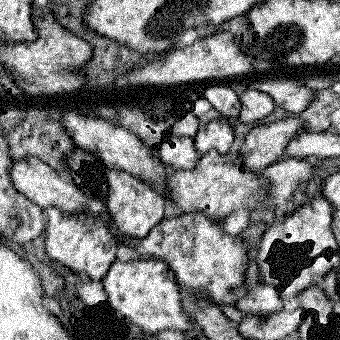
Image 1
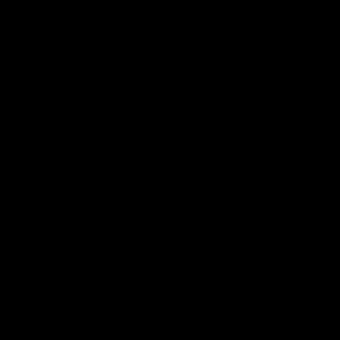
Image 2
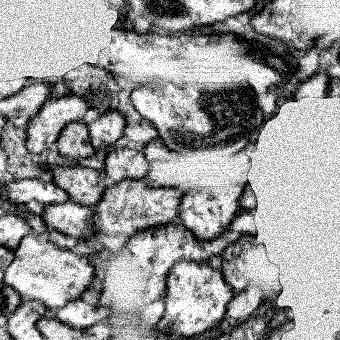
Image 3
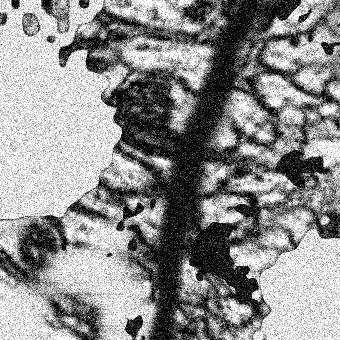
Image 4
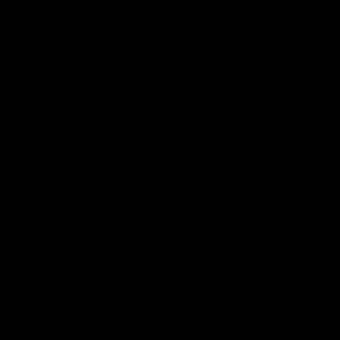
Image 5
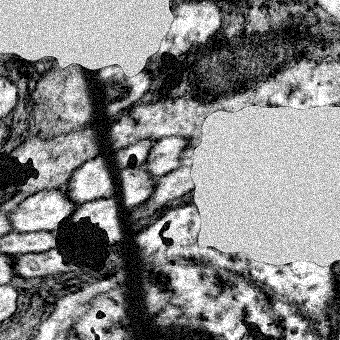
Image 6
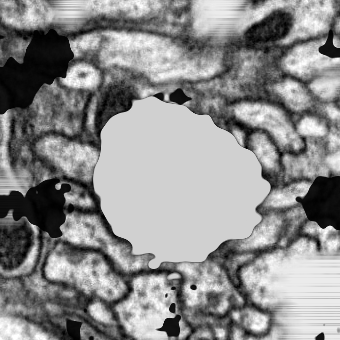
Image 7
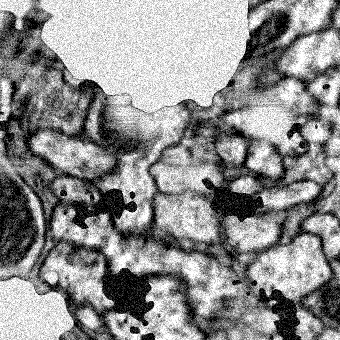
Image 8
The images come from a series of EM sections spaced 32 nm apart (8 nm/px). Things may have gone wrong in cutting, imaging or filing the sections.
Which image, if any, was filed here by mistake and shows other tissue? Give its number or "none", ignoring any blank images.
6

